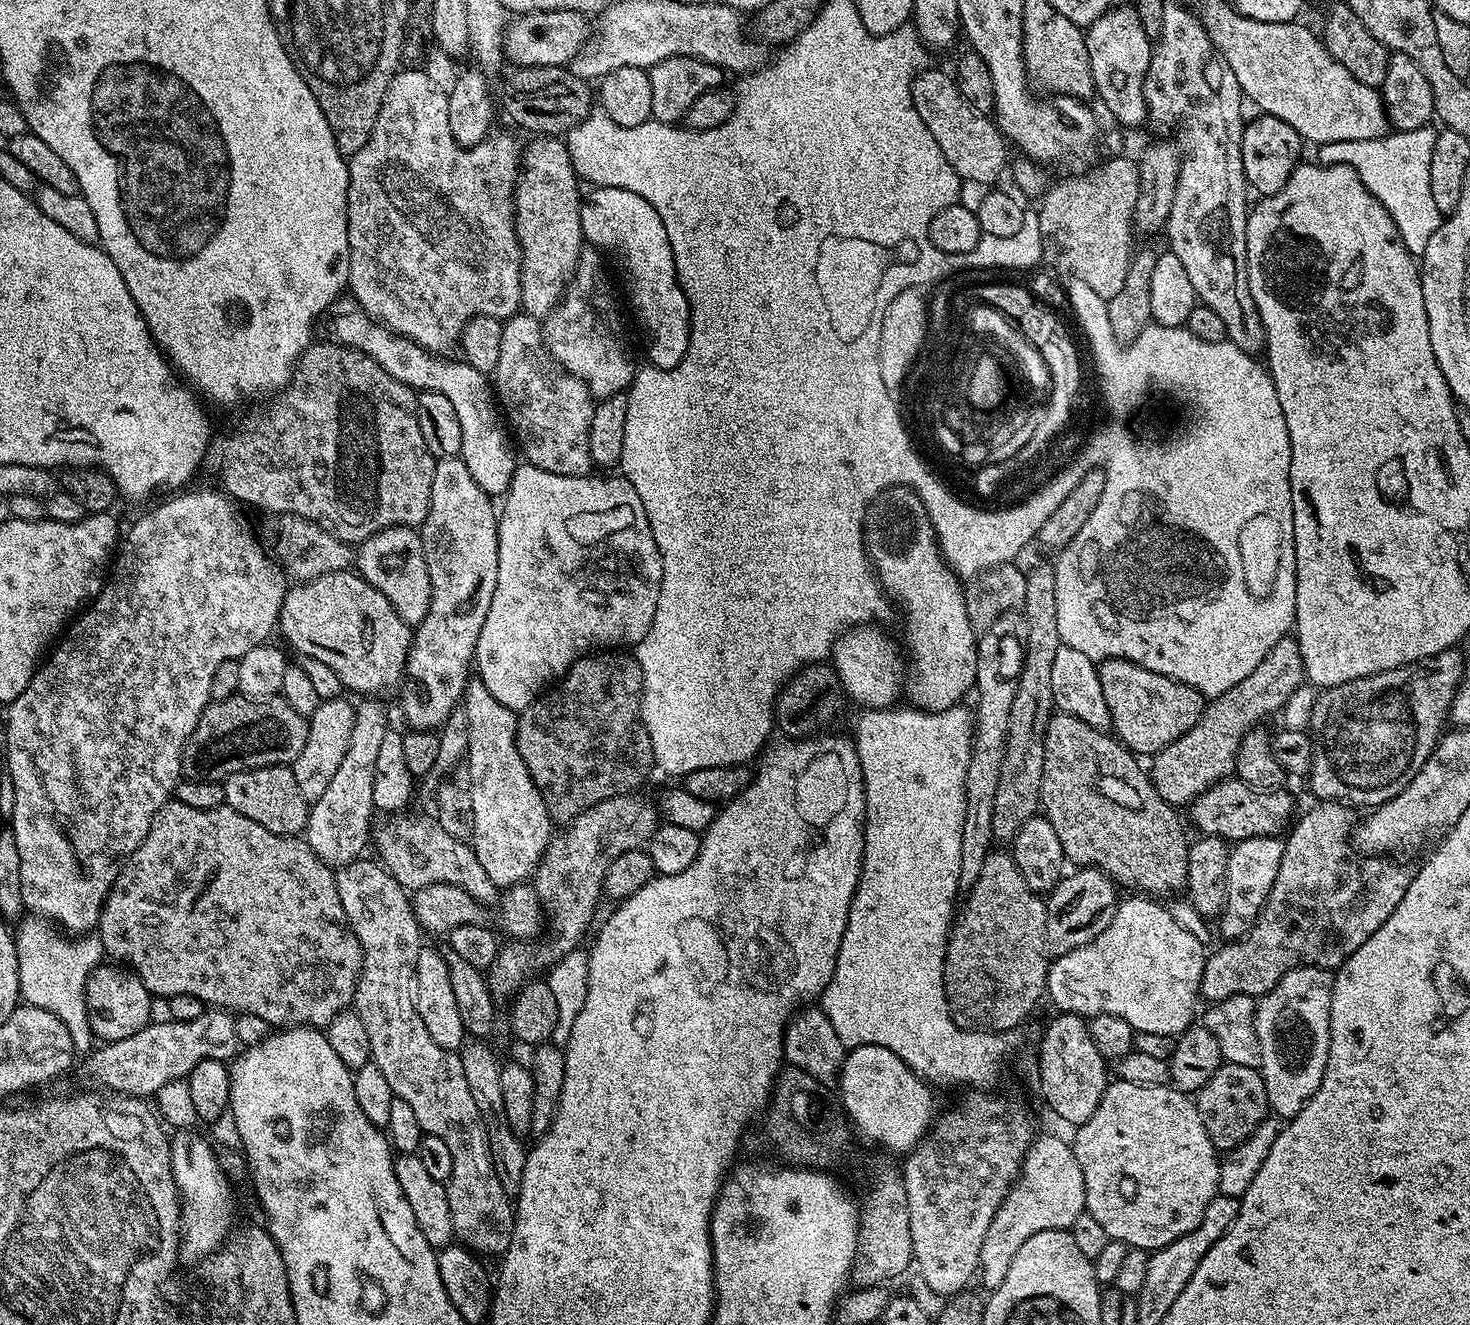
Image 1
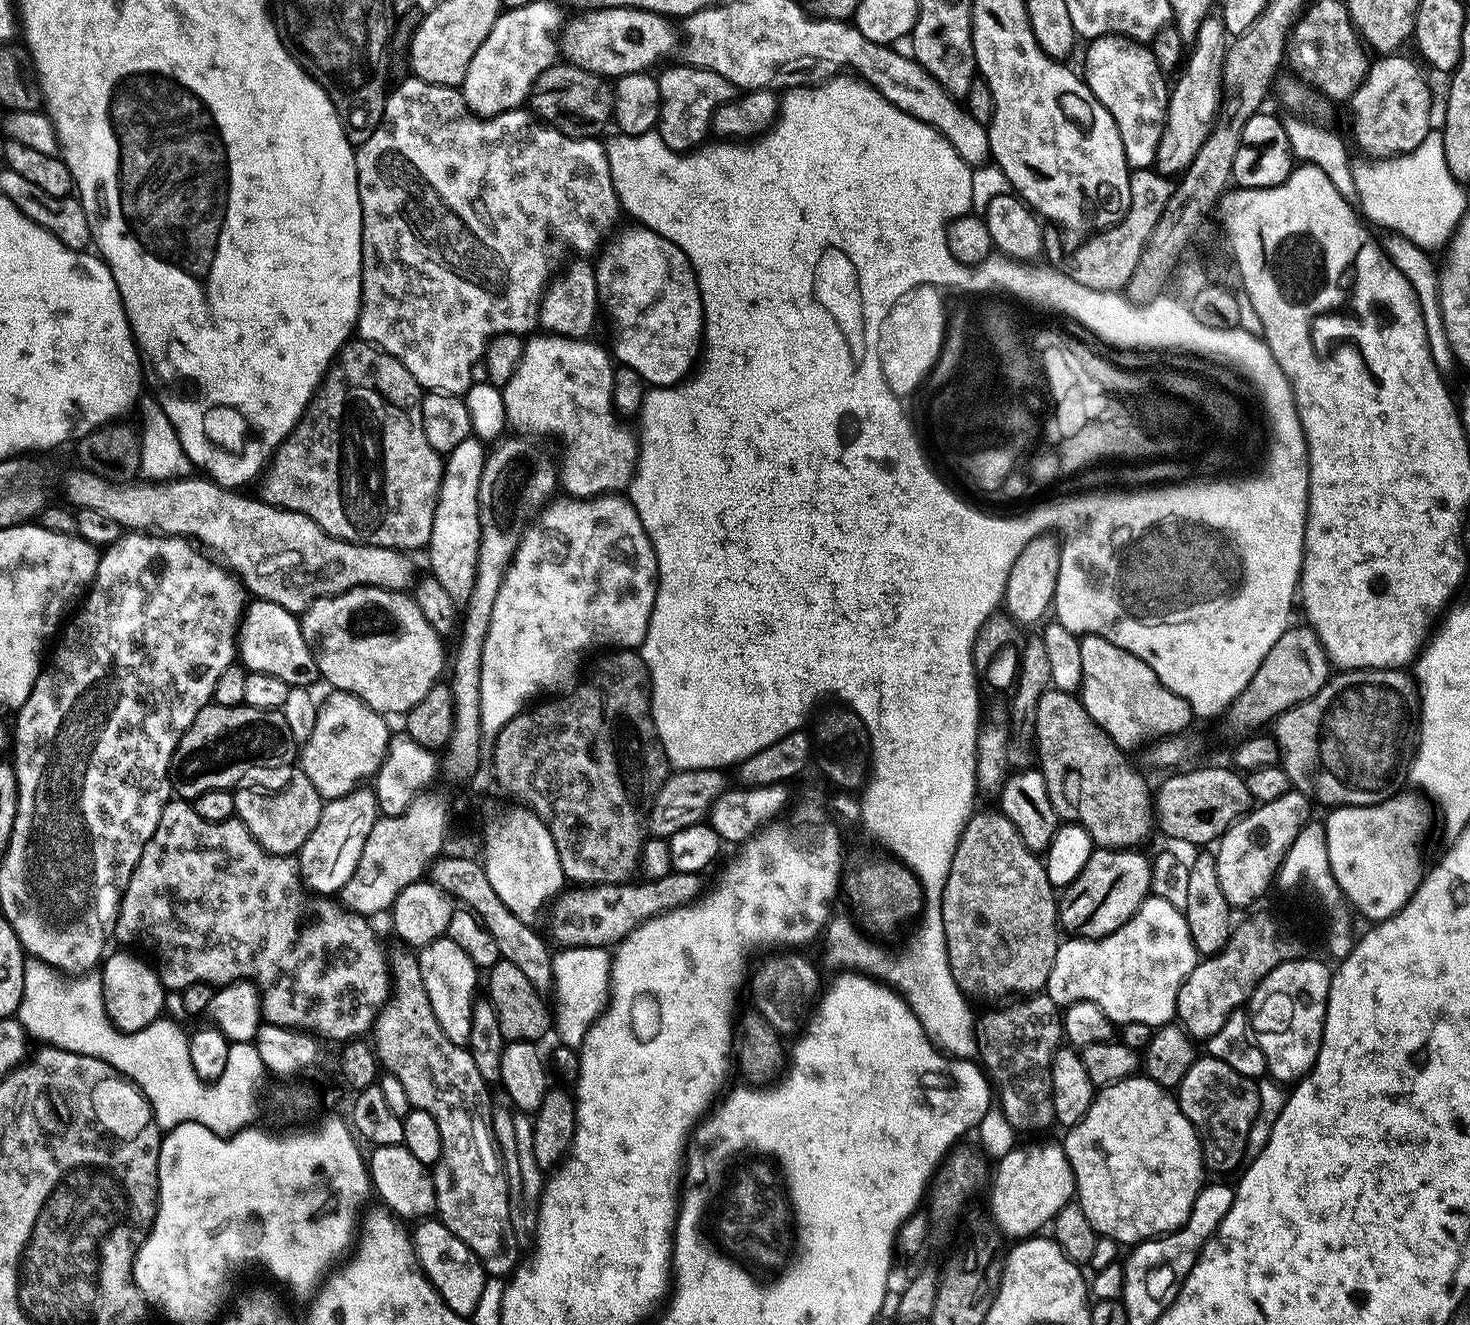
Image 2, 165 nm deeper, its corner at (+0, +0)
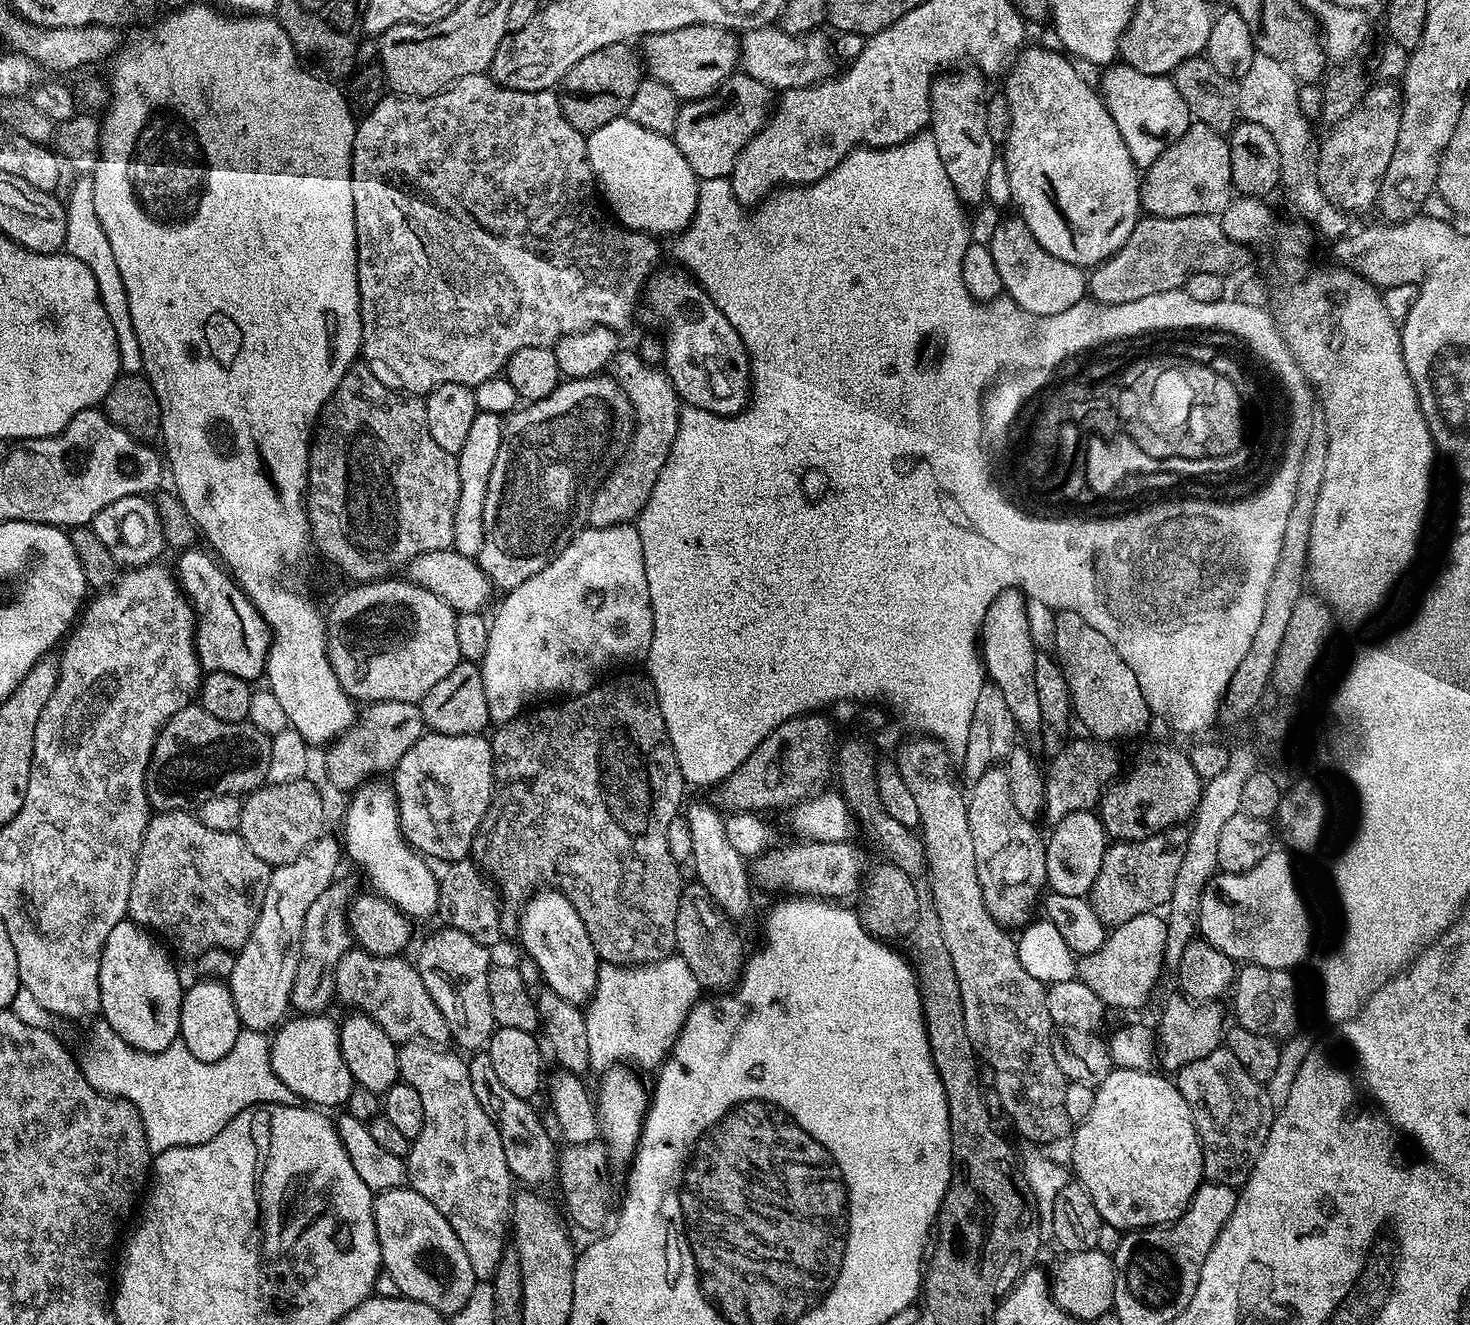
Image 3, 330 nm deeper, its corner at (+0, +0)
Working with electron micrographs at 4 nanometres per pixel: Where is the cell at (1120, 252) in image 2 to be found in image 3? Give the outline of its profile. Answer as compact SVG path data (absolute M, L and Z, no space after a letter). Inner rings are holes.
M1193 122L1148 168L1140 181L1140 207L1147 215L1166 218L1219 217L1234 198L1228 136Z

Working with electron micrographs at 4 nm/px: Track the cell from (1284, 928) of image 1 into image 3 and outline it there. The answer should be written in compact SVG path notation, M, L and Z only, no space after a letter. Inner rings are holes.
M1175 995L1165 1002L1160 1012L1160 1028L1156 1032L1156 1060L1168 1074L1179 1072L1190 1066L1190 1062L1198 1062L1198 1058L1206 1058L1206 1054L1221 1047L1222 1033L1226 1028L1223 1003L1197 1002Z

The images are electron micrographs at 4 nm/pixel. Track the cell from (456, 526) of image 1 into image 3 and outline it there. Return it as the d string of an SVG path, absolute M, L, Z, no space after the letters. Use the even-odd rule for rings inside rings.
M477 411L474 423L462 450L456 456L458 462L458 508L454 510L454 536L452 547L458 554L479 557L484 545L484 523L482 522L482 506L486 502L486 482L490 478L490 466L494 466L494 458L498 454L498 446L502 442L504 420L489 412Z

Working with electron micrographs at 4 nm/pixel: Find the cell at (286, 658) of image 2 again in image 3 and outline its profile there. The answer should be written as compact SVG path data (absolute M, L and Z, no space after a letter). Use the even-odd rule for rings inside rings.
M196 546L189 547L179 553L180 561L174 564L178 583L191 600L196 614L196 656L200 659L200 667L208 672L238 674L238 678L256 682L259 676L261 679L265 675L268 666L268 647L272 644L269 626L231 575L207 551L204 552L199 552Z

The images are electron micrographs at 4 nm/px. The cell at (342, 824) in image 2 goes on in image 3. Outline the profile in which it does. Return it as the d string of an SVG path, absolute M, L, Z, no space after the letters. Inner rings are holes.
M321 835L302 855L294 858L294 862L273 867L258 922L254 922L250 938L236 952L234 974L230 974L226 983L234 998L234 1010L238 1010L238 1018L244 1028L267 1033L268 1028L275 1029L289 1015L306 910L310 910L314 898L318 898L318 894L337 879L336 867L340 864L340 856L342 860L341 841L328 835Z

